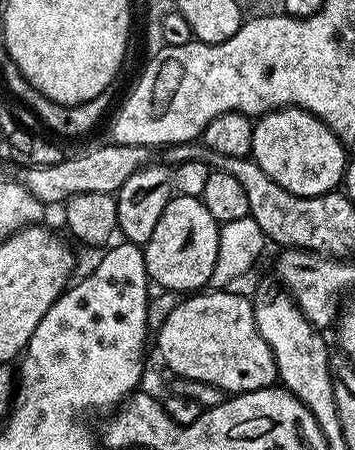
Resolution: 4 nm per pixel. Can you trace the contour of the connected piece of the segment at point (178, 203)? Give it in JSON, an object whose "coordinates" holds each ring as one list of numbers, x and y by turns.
{"coordinates":[[171,196,170,202,164,207,160,219,156,223,156,231,152,231,152,239,144,246,146,254,146,276,155,286,163,285,178,295,190,295,202,291,210,285,212,267,216,267,216,251,220,247,218,231,220,222,212,219,208,207,197,197]]}

